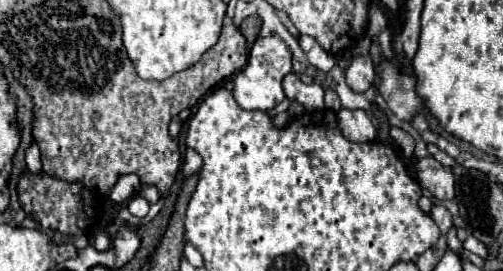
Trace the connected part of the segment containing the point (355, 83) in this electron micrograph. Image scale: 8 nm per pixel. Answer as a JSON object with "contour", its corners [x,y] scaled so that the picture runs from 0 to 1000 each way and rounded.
{"contour":[[[734,199],[702,214],[702,229],[690,251],[690,310],[706,339],[726,339],[742,317],[746,295],[746,236]]]}

